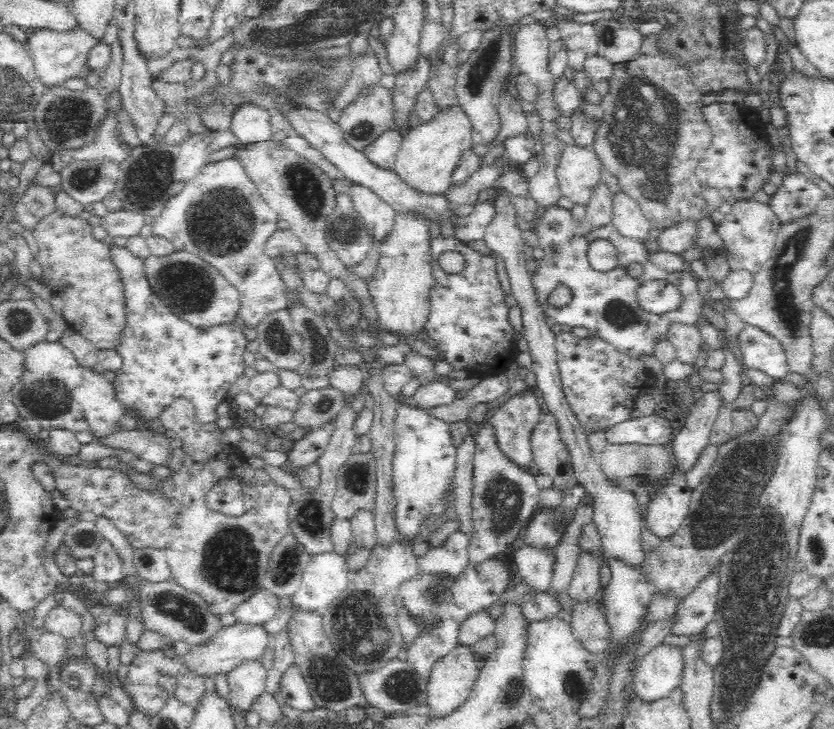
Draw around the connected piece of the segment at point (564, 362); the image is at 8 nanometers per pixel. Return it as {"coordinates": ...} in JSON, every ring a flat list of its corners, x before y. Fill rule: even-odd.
{"coordinates":[[572,332,556,333,554,347,565,397,588,435,602,433,607,427,630,418,641,387,641,377,648,372,638,359,619,352,601,338,578,338]]}

